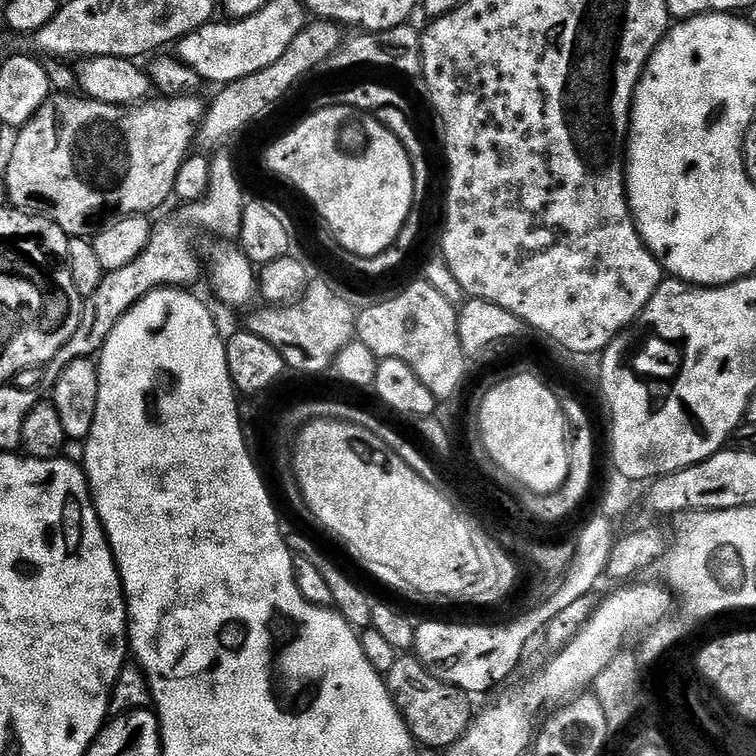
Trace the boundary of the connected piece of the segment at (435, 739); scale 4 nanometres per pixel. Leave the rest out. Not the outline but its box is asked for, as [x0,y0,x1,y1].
[386,654,474,750]

